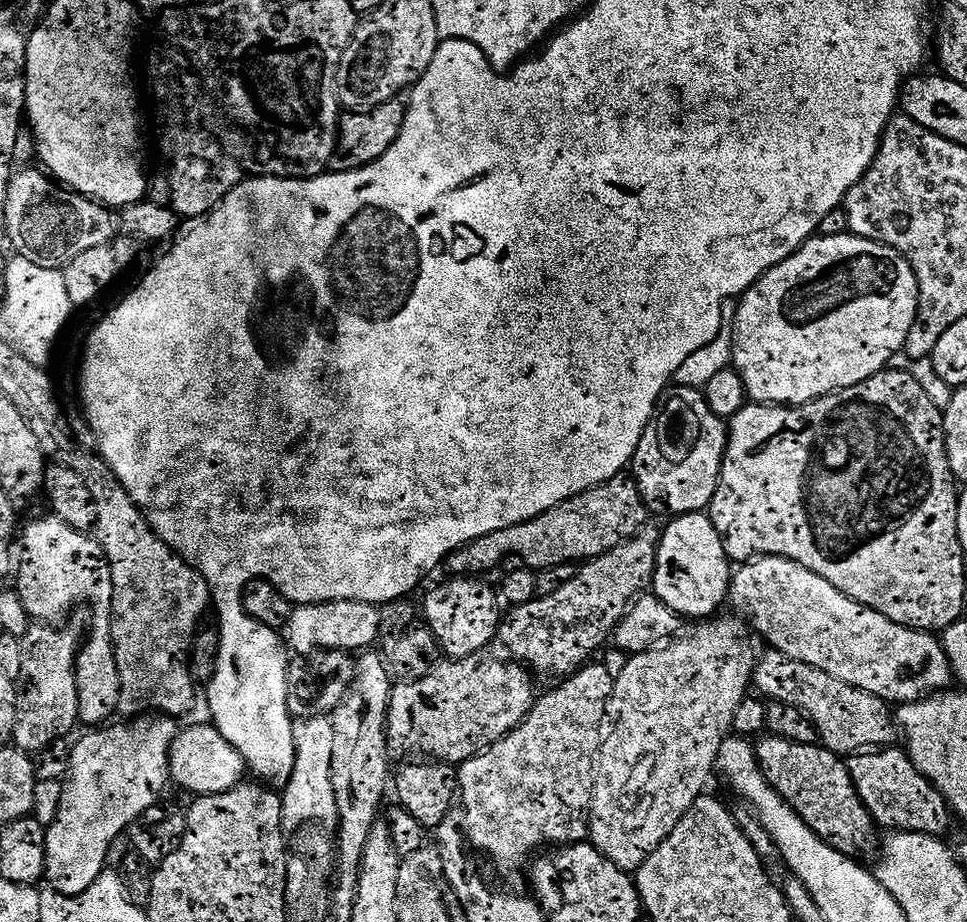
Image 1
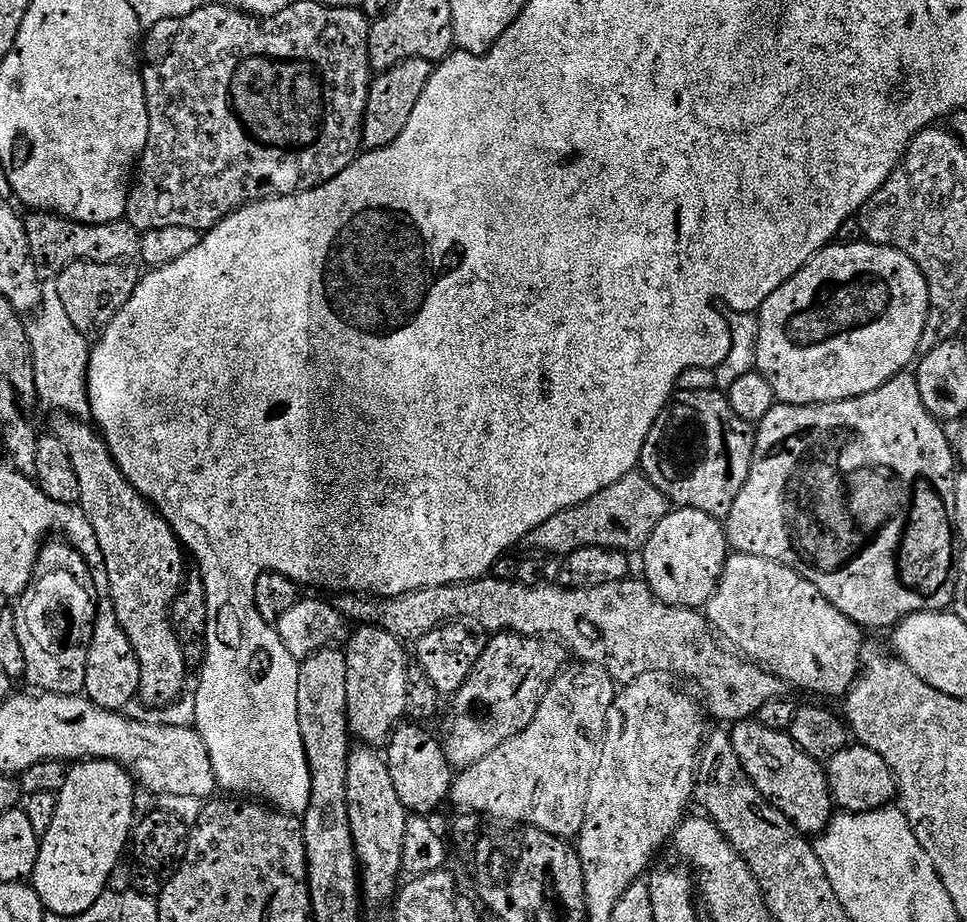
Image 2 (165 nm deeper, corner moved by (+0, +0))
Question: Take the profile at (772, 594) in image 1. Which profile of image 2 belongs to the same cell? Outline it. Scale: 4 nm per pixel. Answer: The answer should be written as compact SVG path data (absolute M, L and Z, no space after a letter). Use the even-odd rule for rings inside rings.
M745 552L729 555L724 563L720 584L708 599L706 617L709 625L733 649L739 650L756 664L763 665L789 685L797 684L798 687L805 688L808 692L817 692L820 696L843 697L856 683L862 653L865 651L865 629L846 618L842 610L838 610L820 593L818 586L814 586L801 573L794 571L790 564L780 564L776 560L758 558Z

